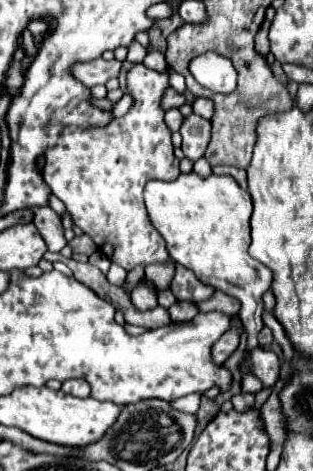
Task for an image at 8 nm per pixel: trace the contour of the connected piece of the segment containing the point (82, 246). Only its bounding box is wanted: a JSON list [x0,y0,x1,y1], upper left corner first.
[69,235,97,255]

